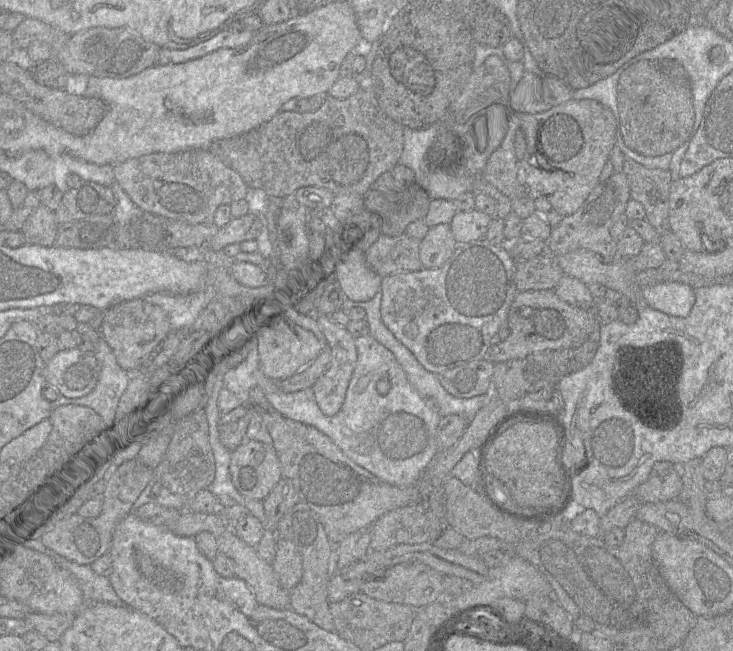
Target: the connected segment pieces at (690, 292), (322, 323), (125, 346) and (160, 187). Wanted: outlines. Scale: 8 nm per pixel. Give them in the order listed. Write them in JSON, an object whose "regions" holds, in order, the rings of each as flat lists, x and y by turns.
{"regions":[[[679,282,659,283,641,290,645,304,667,315,687,317,695,304,695,290]],[[318,315,316,322,325,338,325,344,331,350,332,359,327,370,312,386,315,401,321,412,326,416,334,416,342,407,346,391,357,363,357,350,355,338,347,331,346,327,333,323,329,316]],[[141,299,122,302,102,313,100,335,125,371,136,370,171,331,166,312,161,307]],[[205,149,156,152,114,166,116,182,144,212,188,224,211,224,218,207,246,197,248,185,232,168]]]}

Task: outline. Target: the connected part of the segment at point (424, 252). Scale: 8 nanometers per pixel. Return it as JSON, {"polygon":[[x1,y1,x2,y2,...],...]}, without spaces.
{"polygon":[[448,224,432,226,420,243,420,260,424,269,440,268,453,255,457,242]]}

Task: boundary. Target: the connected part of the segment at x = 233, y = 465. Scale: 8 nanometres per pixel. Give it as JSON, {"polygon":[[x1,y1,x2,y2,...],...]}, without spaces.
{"polygon":[[245,440,232,451,229,472,238,492,255,500,264,500,282,478,274,446,256,440]]}

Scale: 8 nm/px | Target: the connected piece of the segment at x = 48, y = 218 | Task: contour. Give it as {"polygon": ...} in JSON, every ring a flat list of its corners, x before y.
{"polygon":[[41,204,26,219,21,232,26,244,50,247,55,245,58,225,55,212]]}

